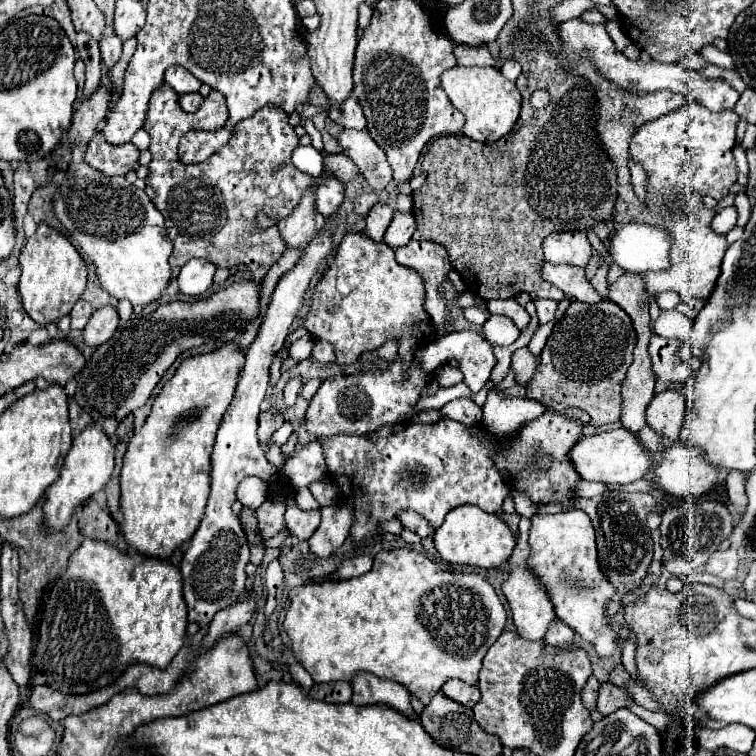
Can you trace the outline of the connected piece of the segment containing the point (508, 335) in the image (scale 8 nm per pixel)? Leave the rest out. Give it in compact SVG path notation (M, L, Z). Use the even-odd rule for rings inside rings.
M490 316L490 320L482 326L482 330L484 338L492 346L508 346L520 336L514 322L510 322L510 318L506 316Z

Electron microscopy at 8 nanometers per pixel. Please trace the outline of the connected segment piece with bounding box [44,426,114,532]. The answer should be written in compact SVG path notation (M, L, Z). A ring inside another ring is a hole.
M90 426L82 434L78 434L72 442L70 452L64 458L58 480L54 480L44 492L44 526L56 532L66 528L74 514L74 508L80 506L90 496L94 496L96 492L100 492L110 480L112 470L114 470L114 444L100 430L100 426Z

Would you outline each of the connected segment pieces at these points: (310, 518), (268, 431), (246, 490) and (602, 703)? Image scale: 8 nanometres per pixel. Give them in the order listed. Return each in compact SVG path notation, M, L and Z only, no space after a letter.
M286 494L284 500L286 500L286 524L288 524L288 530L298 540L308 540L314 534L314 530L318 528L320 510L308 510L308 512L300 510L290 494Z
M270 408L266 412L260 412L260 422L258 422L258 438L262 444L268 442L268 438L284 424L284 414L278 412L276 408Z
M254 476L244 478L236 490L236 500L252 510L256 510L266 500L266 496L268 496L268 484Z
M602 684L600 686L600 696L598 696L598 712L602 716L608 716L608 714L612 714L612 710L618 710L620 706L626 706L628 698L630 698L630 694L624 686Z

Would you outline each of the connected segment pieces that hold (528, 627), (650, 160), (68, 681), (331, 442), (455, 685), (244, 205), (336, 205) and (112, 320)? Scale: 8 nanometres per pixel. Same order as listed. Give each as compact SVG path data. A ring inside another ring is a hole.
M520 518L520 536L518 536L518 546L512 554L512 558L508 560L508 580L502 582L502 592L510 604L510 612L512 612L512 620L514 626L518 630L518 634L526 640L542 640L548 632L550 622L554 620L554 608L550 604L550 596L546 594L546 588L542 586L540 580L536 580L536 574L532 574L530 566L528 566L528 556L530 556L530 544L528 544L528 530L530 530L530 520L528 518Z
M694 100L660 116L652 122L642 124L630 142L630 156L640 162L648 174L646 192L654 204L662 204L670 210L684 210L688 204L682 200L692 190L700 196L722 200L736 184L736 162L732 148L736 144L736 122L738 114L712 114Z
M86 538L72 554L68 570L52 586L38 632L34 670L46 676L52 690L66 694L86 694L106 688L118 680L118 662L124 670L130 664L166 668L186 640L186 602L182 598L182 576L168 560L150 558L138 552L120 552L114 544Z
M442 418L436 424L416 424L408 420L394 426L384 426L374 434L332 436L318 440L324 446L330 478L340 486L346 498L354 500L354 524L350 528L350 536L356 544L380 534L382 530L378 524L396 518L400 510L416 510L436 530L444 522L444 516L456 506L474 504L484 512L496 514L502 510L502 502L510 494L506 476L498 474L498 468L494 462L490 462L490 450L486 450L486 446L478 442L478 436L470 434L464 424L450 418Z
M448 680L444 686L442 686L442 694L458 704L464 704L468 708L474 708L480 700L480 690L476 686L468 686L466 682L462 680Z
M166 82L160 88L156 88L152 98L150 98L148 116L146 116L146 122L144 122L144 130L152 138L152 142L150 142L152 162L148 166L150 172L148 172L148 178L146 178L146 194L150 196L154 206L162 212L162 216L166 220L168 236L170 236L170 240L174 244L174 250L172 250L170 260L168 260L170 270L172 270L172 278L178 276L180 268L190 258L200 256L200 258L210 260L218 268L232 268L236 264L246 264L250 268L252 276L256 278L256 282L262 282L262 278L266 276L268 268L284 254L286 242L284 242L284 238L280 238L278 228L268 228L268 230L260 232L256 228L256 222L254 222L256 214L262 210L274 220L286 218L294 210L294 206L298 204L300 196L314 182L314 178L310 174L300 172L290 162L290 154L298 146L298 136L296 136L294 128L288 124L288 114L282 112L274 104L264 106L262 110L254 112L250 118L238 122L232 128L232 138L228 140L228 144L222 150L218 150L212 158L208 158L206 162L182 164L178 160L178 140L180 140L180 136L184 132L194 130L194 128L198 128L198 130L220 130L226 124L226 120L228 120L228 108L226 108L224 96L220 92L216 92L216 90L212 90L204 98L202 106L192 114L184 112L180 108L178 94Z
M338 178L324 180L316 190L316 208L326 216L334 218L344 202L344 184Z
M104 306L104 308L98 308L90 322L86 324L84 328L84 342L86 346L94 348L94 346L100 346L104 344L118 328L118 312L114 306Z

